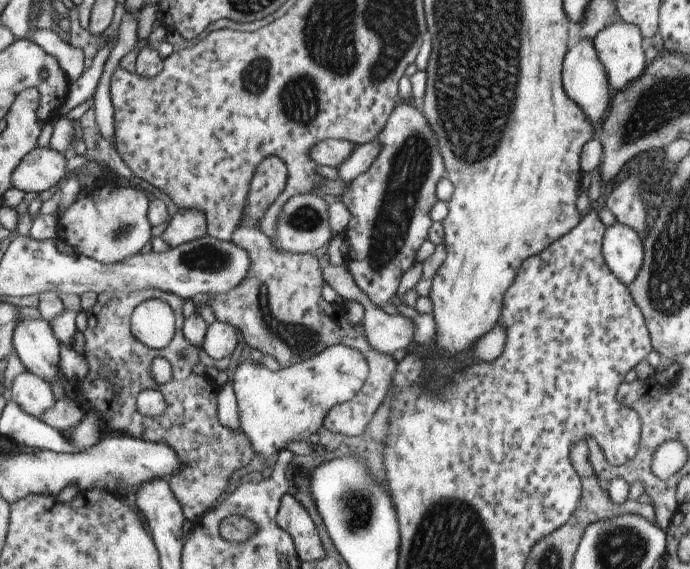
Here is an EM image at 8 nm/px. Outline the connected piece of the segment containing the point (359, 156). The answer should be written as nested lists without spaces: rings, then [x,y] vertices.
[[[371,139],[369,142],[354,145],[349,158],[335,168],[338,172],[338,178],[343,182],[351,182],[351,180],[357,178],[359,174],[365,172],[371,166],[379,151],[380,142],[377,139]]]

